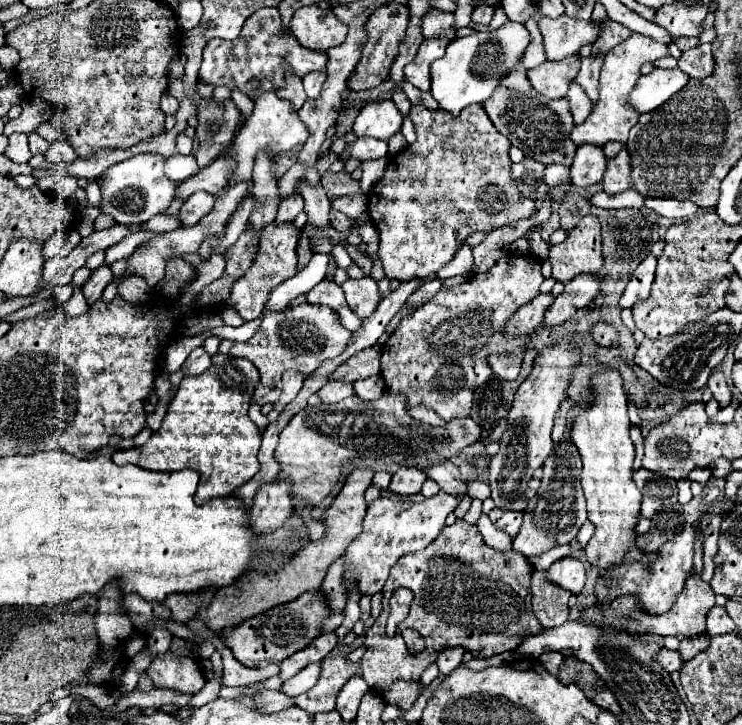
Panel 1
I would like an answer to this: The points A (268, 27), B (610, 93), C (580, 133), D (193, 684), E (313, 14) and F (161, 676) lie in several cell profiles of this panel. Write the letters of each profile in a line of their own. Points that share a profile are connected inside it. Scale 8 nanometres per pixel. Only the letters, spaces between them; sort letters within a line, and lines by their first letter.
A
B C
D F
E

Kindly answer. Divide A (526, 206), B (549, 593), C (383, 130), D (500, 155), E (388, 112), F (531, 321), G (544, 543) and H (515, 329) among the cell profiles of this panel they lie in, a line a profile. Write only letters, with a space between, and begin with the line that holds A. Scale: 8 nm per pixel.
A D
B
C E
F H
G

